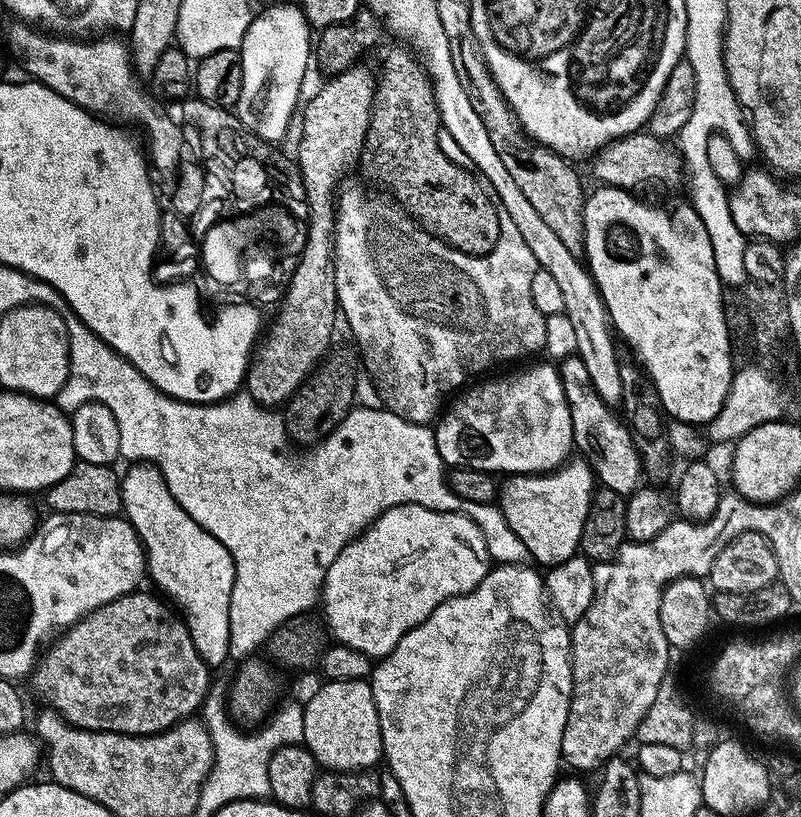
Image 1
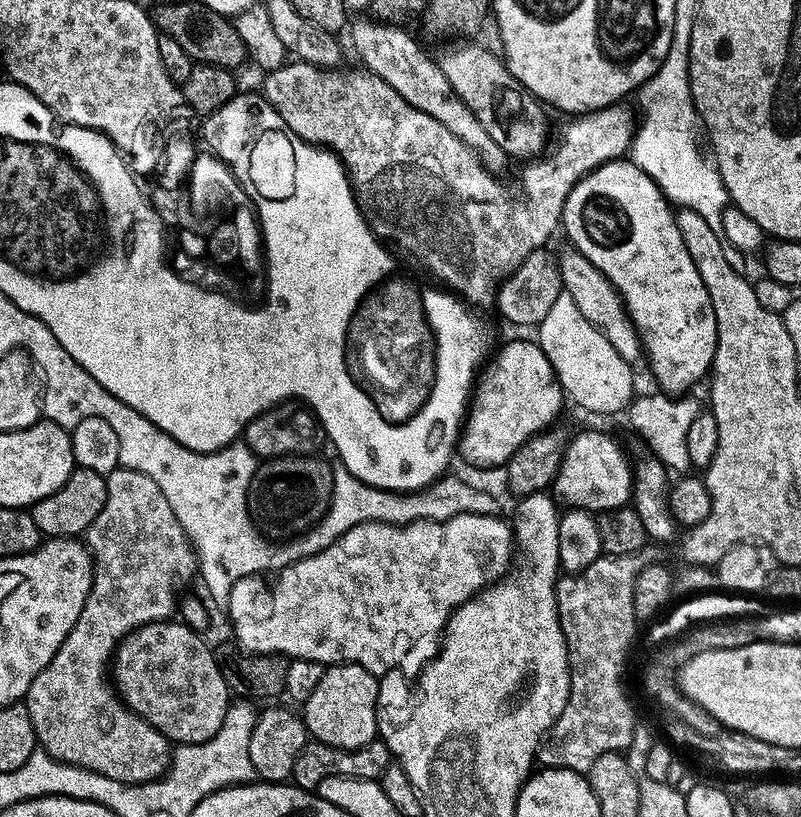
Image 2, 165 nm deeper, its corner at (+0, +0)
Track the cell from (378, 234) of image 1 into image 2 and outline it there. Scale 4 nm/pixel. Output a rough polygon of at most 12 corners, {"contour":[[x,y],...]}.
{"contour":[[367,70],[262,95],[339,156],[369,228],[472,306],[631,149],[624,102],[525,163],[524,200]]}

